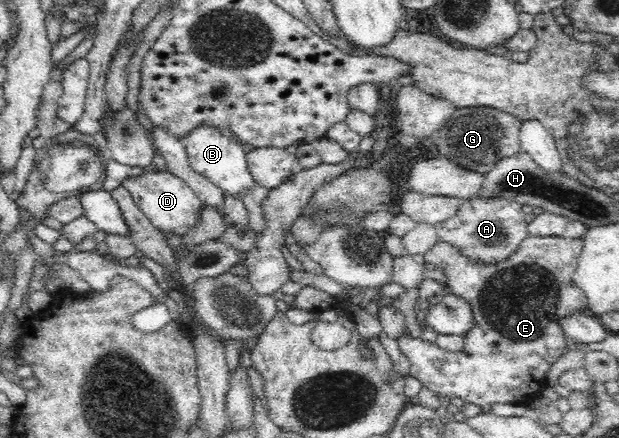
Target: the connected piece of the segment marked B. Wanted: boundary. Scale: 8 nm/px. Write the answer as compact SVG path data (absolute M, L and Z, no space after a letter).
M201 123L185 137L185 150L189 168L208 178L225 192L240 198L240 193L256 184L247 168L243 147L234 136L230 136L215 125Z

